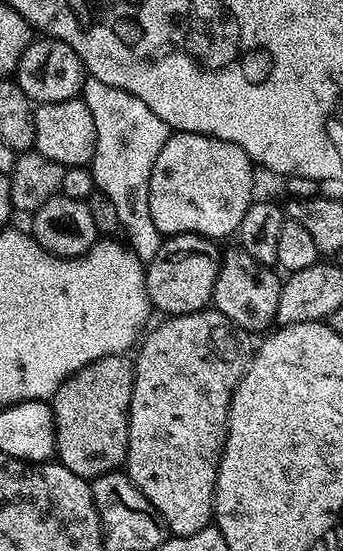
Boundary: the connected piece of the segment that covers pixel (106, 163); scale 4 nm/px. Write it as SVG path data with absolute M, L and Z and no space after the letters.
M87 79L83 83L80 99L88 106L88 110L92 110L92 122L96 122L96 150L92 171L97 191L108 194L109 200L116 206L116 215L120 217L122 223L121 231L126 232L128 247L144 262L149 262L152 258L156 258L156 250L160 250L164 239L162 232L156 230L156 222L152 222L148 206L150 175L156 157L160 154L160 150L164 150L164 142L168 142L172 130L163 120L156 118L156 114L152 114L152 110L148 110L148 106L144 106L140 98L99 80Z

